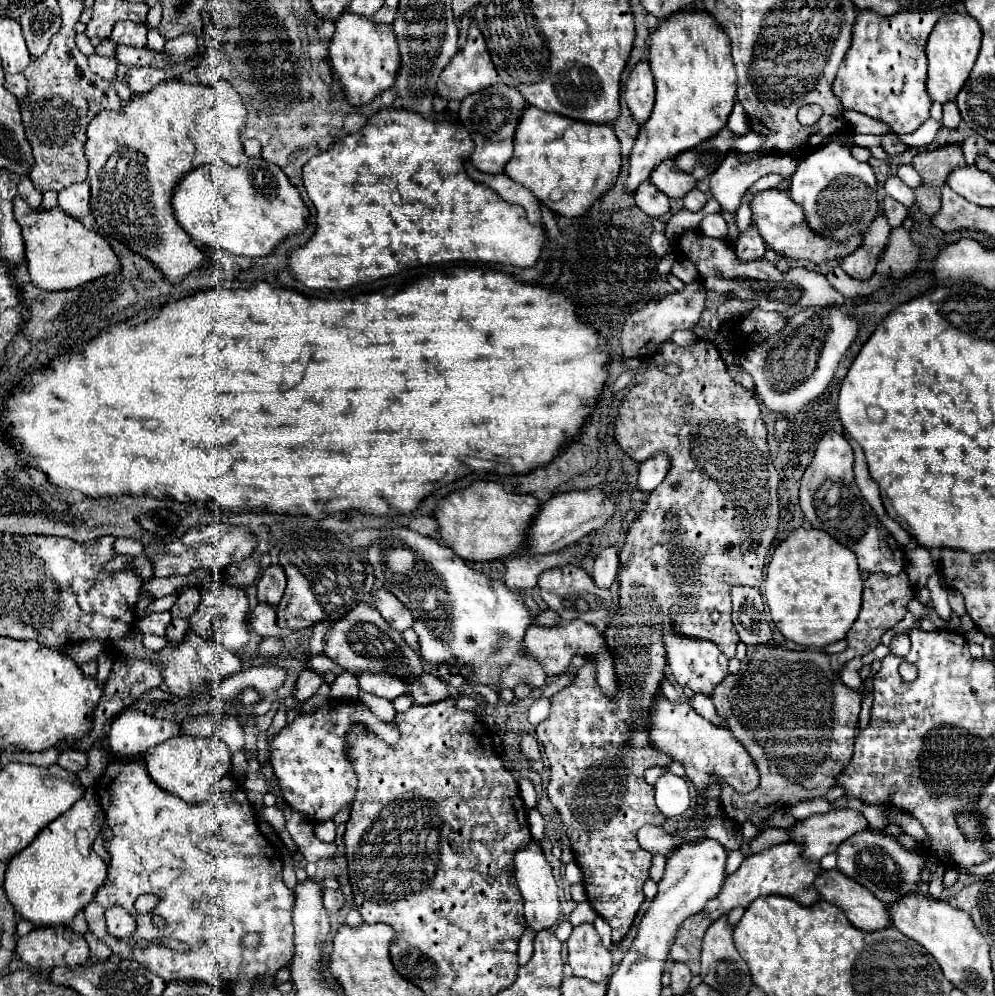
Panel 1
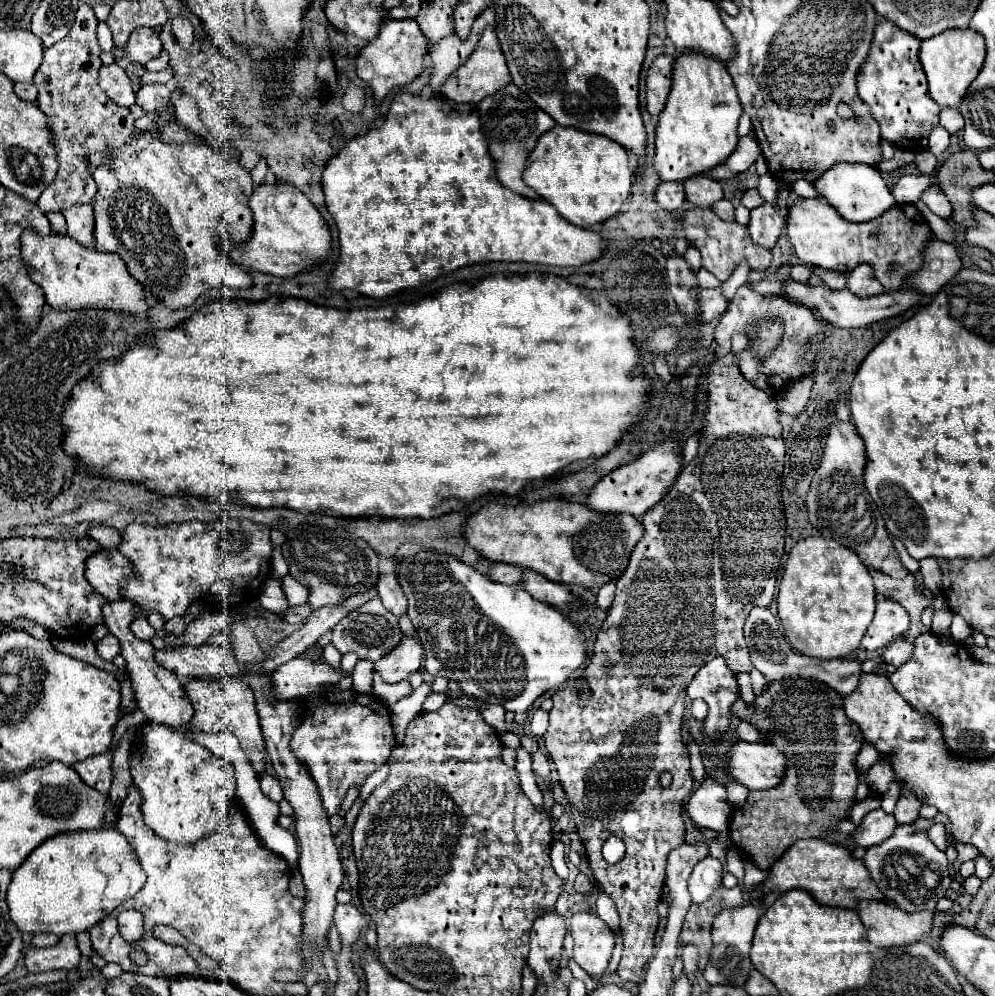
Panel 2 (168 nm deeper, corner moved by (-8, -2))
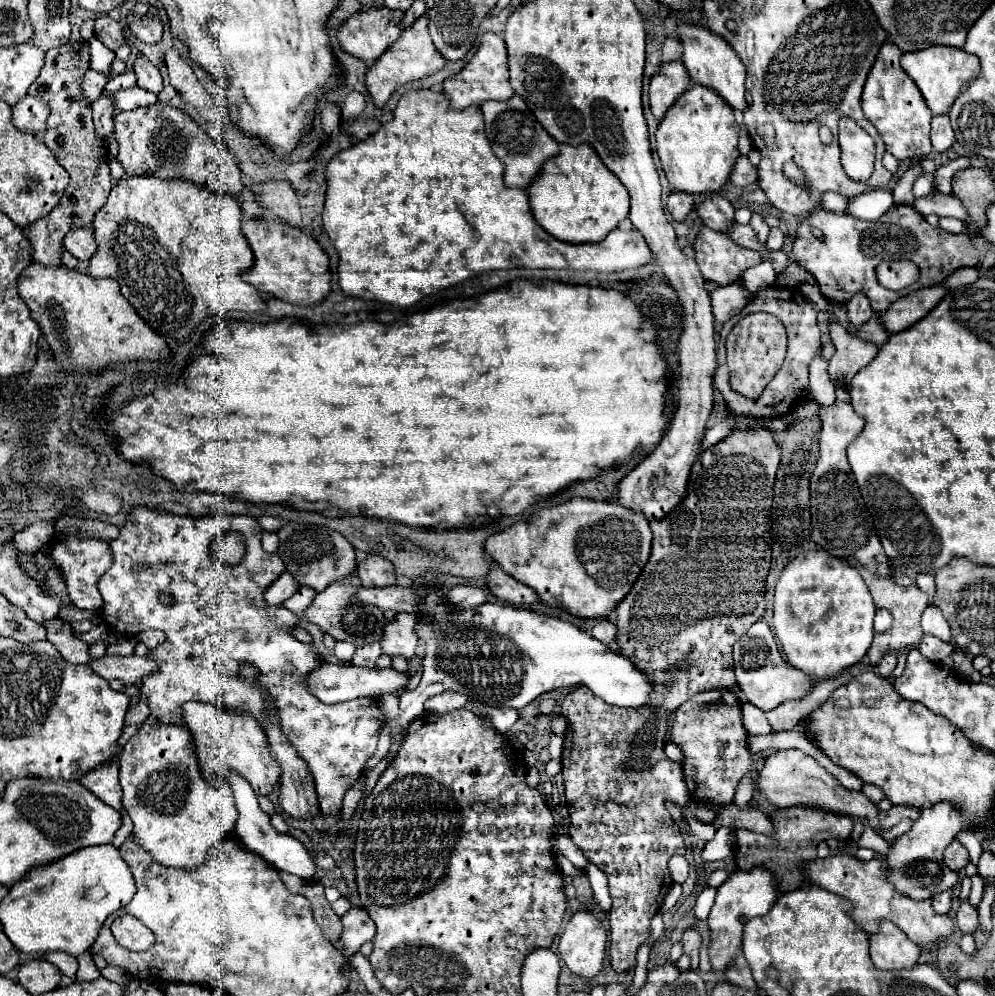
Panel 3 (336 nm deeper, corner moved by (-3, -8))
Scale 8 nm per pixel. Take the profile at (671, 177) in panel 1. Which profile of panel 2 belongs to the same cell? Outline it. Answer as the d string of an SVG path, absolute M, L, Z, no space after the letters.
M696 176L692 180L686 180L684 186L686 186L686 200L692 202L694 206L712 206L724 198L722 186L708 176Z

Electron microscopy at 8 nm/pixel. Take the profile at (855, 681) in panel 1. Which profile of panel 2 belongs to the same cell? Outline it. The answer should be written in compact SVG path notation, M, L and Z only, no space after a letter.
M754 606L752 614L748 616L748 622L744 626L744 636L746 636L746 644L750 650L750 658L752 664L758 672L764 674L764 678L768 682L776 682L776 680L786 680L786 678L810 678L810 680L818 680L826 686L830 686L832 690L836 690L842 696L848 696L854 692L854 688L858 686L858 674L860 670L860 662L858 660L846 660L846 658L838 658L838 660L818 660L818 658L808 658L802 654L796 654L796 650L792 650L788 646L788 640L778 634L778 618L768 610L768 608L760 608Z

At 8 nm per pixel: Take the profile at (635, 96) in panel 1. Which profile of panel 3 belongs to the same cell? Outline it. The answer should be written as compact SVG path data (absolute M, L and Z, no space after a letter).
M681 60L661 64L659 72L651 78L651 84L649 84L649 104L651 104L653 116L661 120L667 108L677 100L679 94L683 94L683 90L689 84L691 80Z

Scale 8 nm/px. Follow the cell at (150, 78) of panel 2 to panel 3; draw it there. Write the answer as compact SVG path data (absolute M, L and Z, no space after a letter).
M131 88L131 90L119 90L115 94L115 104L119 110L135 110L141 106L149 106L157 102L157 94L147 92L145 88Z

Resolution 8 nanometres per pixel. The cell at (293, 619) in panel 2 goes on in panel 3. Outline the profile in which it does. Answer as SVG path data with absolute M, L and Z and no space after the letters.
M351 578L337 584L329 584L321 594L315 596L311 606L305 610L305 616L309 622L317 624L325 634L333 636L335 642L351 642L357 648L361 648L363 644L373 644L383 638L387 620L379 608L357 604L353 600L353 592L355 592L355 584Z

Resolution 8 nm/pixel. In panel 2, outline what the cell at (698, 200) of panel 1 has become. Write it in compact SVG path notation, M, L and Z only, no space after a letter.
M720 200L716 202L716 206L712 206L712 210L726 222L734 220L734 204L730 200Z

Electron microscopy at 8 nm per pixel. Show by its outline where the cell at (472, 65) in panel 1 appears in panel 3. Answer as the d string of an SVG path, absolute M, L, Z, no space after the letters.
M487 32L481 38L481 44L475 56L465 64L465 68L447 78L443 82L443 94L449 98L451 108L463 110L467 106L481 106L485 100L507 100L513 96L513 88L509 84L509 70L507 70L507 50L505 42L499 34Z

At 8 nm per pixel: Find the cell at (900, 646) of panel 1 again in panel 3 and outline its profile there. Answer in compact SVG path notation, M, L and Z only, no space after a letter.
M887 654L887 656L883 656L881 662L877 664L877 672L879 672L881 676L889 678L889 676L893 674L893 670L895 670L895 664L897 664L897 656L895 656L895 654Z

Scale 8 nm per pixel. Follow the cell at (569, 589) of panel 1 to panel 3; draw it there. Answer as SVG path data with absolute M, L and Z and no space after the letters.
M495 566L487 574L487 588L491 590L493 596L497 596L499 600L505 600L505 602L509 602L513 606L533 608L537 604L543 604L533 588L521 584L519 580L515 580L507 572L503 572L499 566Z

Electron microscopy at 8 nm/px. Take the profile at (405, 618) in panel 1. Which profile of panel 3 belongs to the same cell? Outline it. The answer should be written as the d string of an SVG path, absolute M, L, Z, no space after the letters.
M369 554L357 566L357 576L363 586L391 586L395 584L395 568L383 556Z

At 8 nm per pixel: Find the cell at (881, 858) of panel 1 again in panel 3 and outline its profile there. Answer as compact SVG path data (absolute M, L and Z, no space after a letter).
M935 804L925 808L913 822L913 828L891 842L887 858L887 880L897 892L911 896L913 900L931 900L939 892L951 890L959 882L959 874L943 864L943 850L961 832L963 818L951 804Z

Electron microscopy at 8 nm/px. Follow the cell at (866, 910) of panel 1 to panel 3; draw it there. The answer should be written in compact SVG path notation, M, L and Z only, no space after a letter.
M881 920L879 932L869 936L871 960L881 970L913 968L919 960L919 946L913 944L895 924Z

